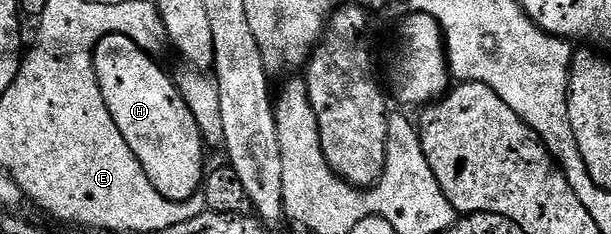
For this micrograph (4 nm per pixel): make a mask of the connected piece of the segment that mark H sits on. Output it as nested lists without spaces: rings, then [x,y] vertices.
[[[109,35],[96,46],[95,54],[96,81],[100,85],[108,111],[116,122],[121,136],[125,137],[127,146],[136,154],[136,160],[141,161],[141,169],[145,169],[150,190],[161,199],[173,201],[176,205],[183,205],[186,199],[191,199],[200,194],[205,178],[203,167],[203,147],[205,140],[196,112],[185,105],[175,80],[166,75],[158,67],[156,60],[150,54],[138,48],[129,37],[123,35]]]

